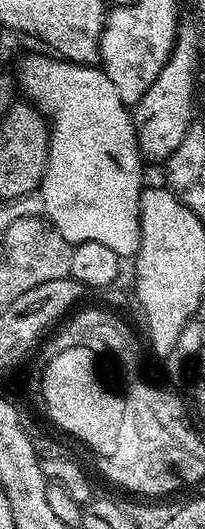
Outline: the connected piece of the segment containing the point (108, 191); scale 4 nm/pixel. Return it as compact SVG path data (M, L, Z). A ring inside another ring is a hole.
M28 56L21 62L20 69L16 72L16 80L20 83L21 90L28 95L25 97L50 121L48 165L42 185L43 215L56 232L62 234L62 238L73 246L82 242L102 242L102 246L110 246L110 250L114 250L114 254L118 254L121 258L135 257L136 251L140 248L140 193L146 187L146 181L144 181L146 160L140 152L139 140L136 137L136 126L132 120L133 113L130 111L129 105L124 104L122 98L118 96L118 90L114 90L114 82L110 82L110 78L104 73L103 67L90 64L71 64L69 60L48 56Z

